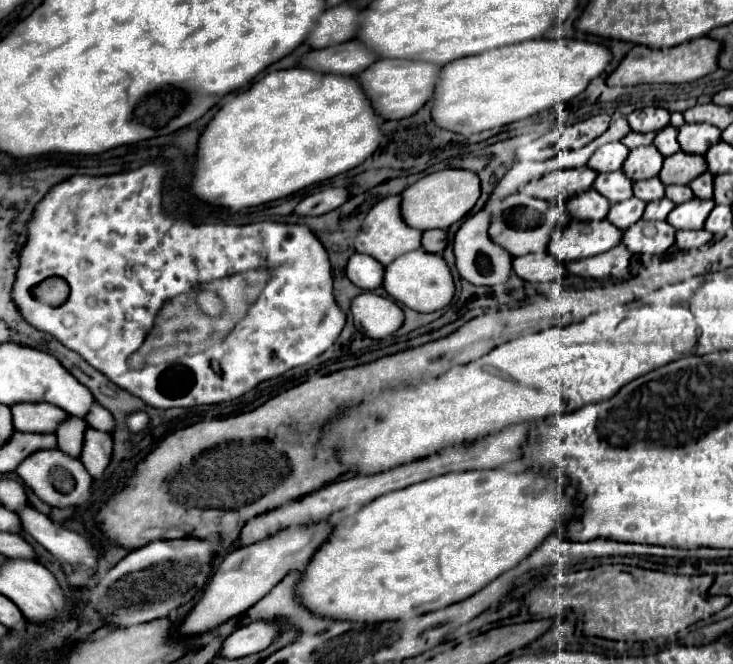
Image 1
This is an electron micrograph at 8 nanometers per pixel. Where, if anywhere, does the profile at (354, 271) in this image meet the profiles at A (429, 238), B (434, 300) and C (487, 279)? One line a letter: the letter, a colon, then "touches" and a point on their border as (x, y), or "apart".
A: apart
B: touches (382, 276)
C: apart

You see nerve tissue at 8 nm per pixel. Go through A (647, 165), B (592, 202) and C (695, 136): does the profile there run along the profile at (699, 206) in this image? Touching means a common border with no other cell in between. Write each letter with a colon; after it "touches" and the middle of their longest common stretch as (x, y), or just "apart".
A: apart
B: apart
C: apart

